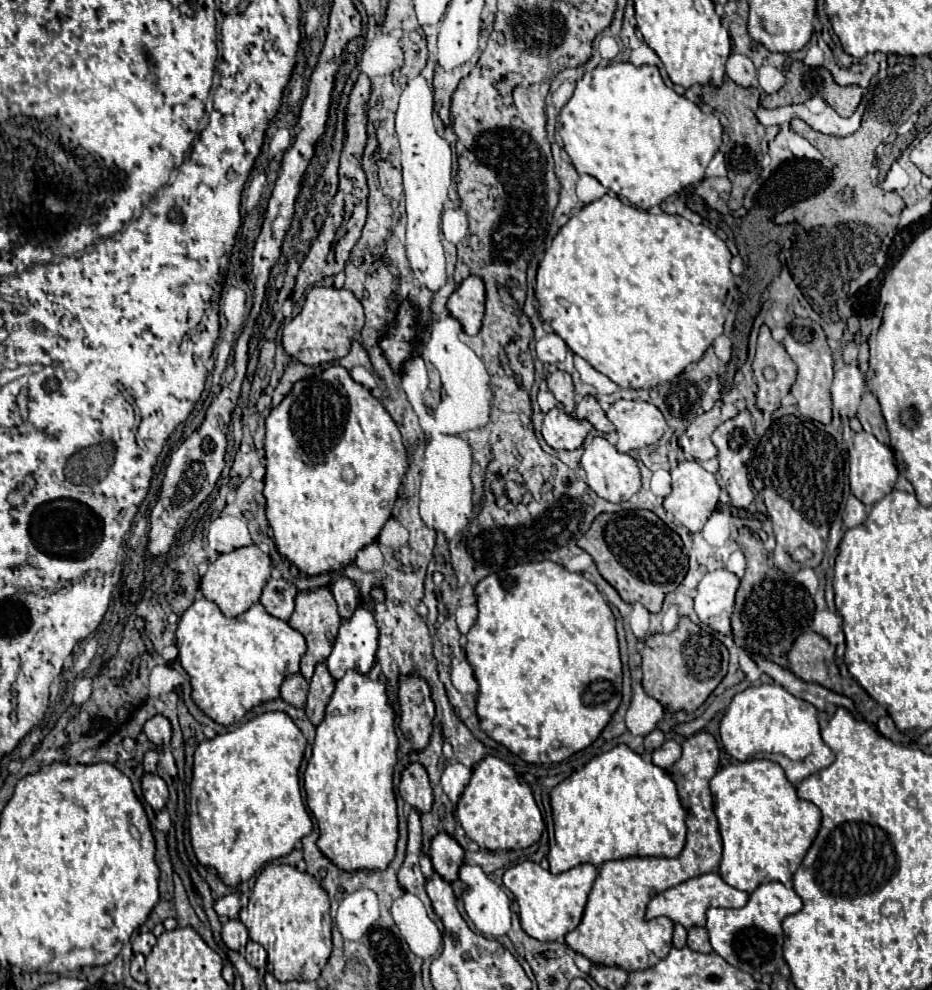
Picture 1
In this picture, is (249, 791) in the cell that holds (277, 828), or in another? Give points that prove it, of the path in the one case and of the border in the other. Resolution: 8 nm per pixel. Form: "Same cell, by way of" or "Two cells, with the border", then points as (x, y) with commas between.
Same cell, by way of (262, 810)

